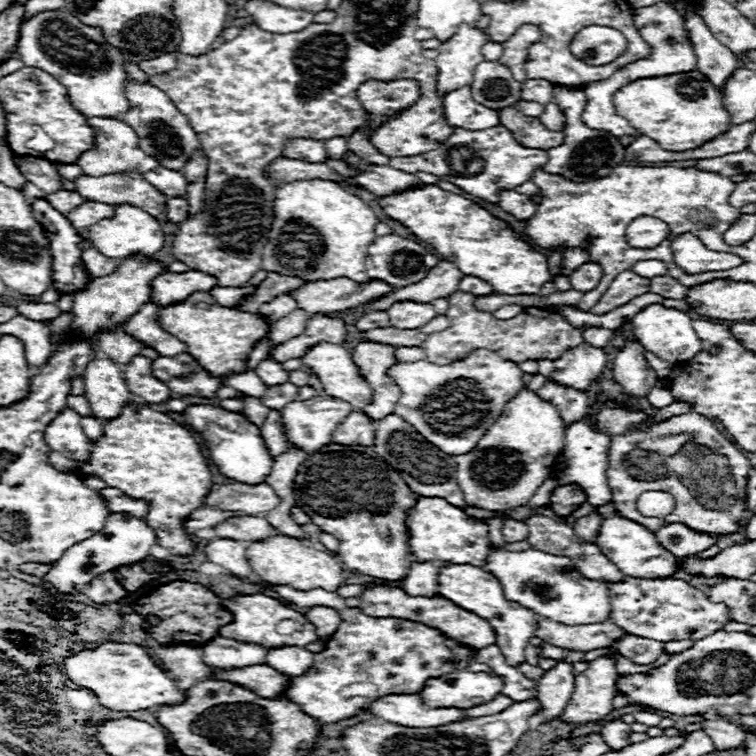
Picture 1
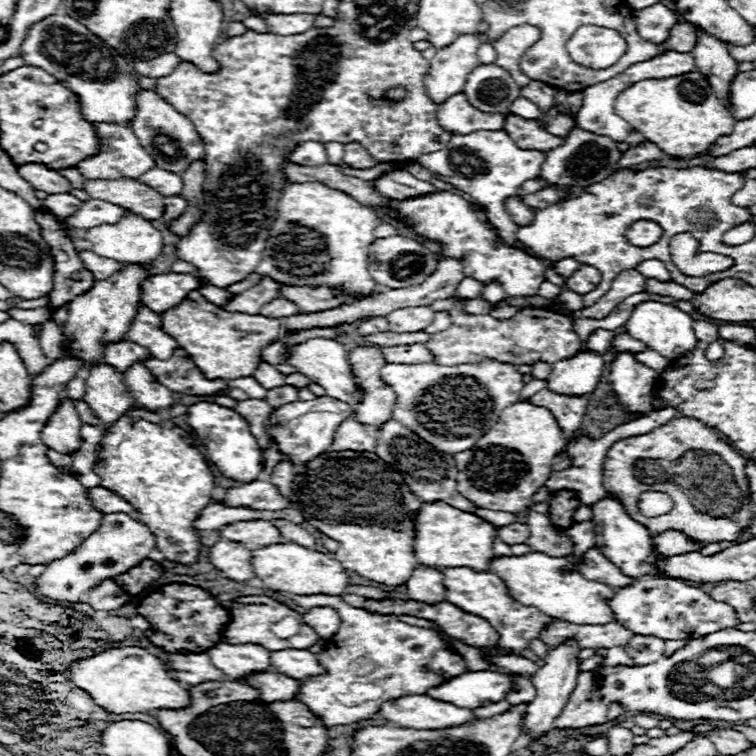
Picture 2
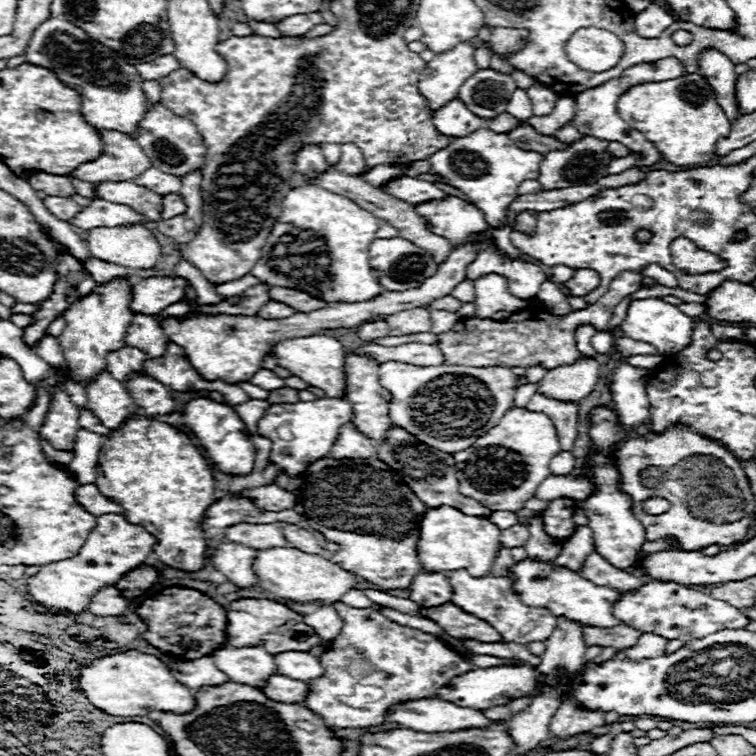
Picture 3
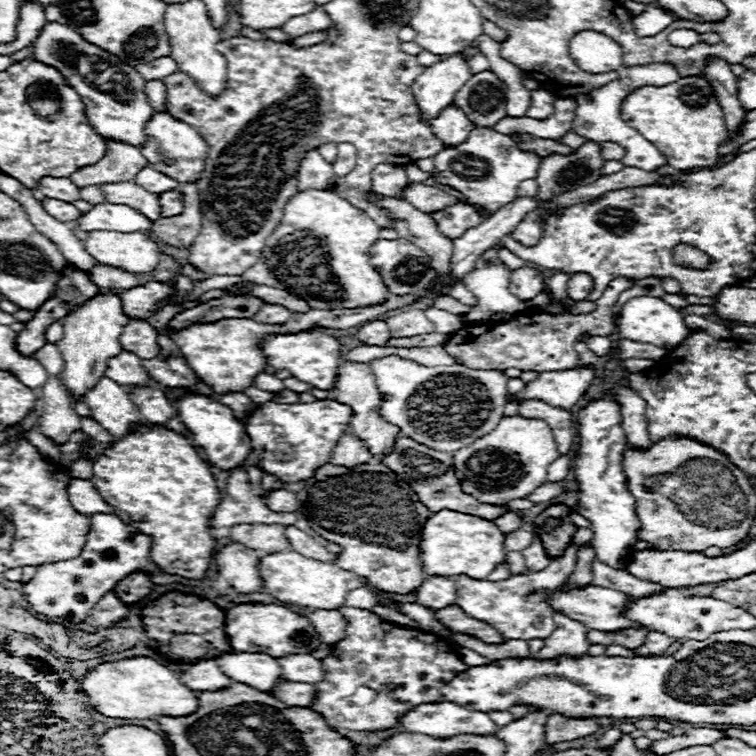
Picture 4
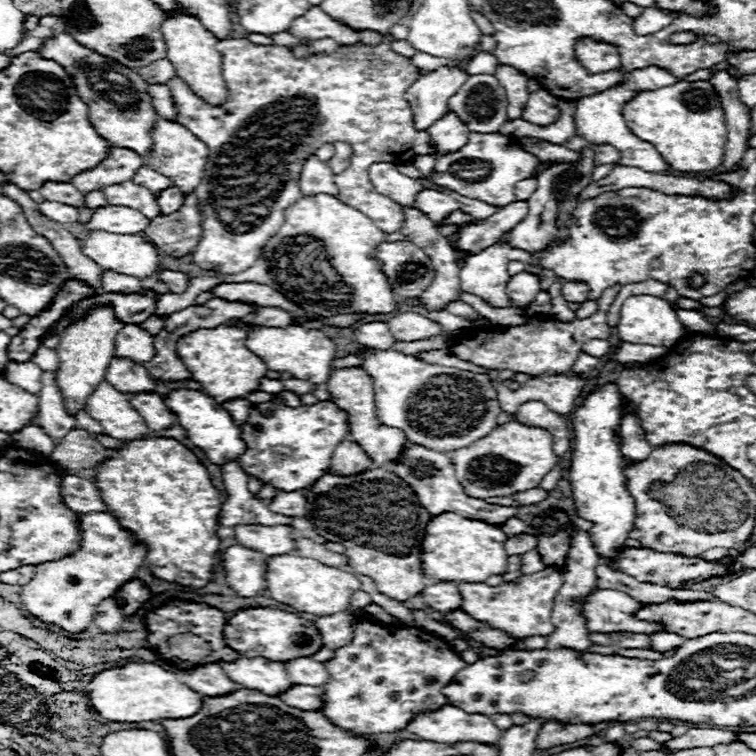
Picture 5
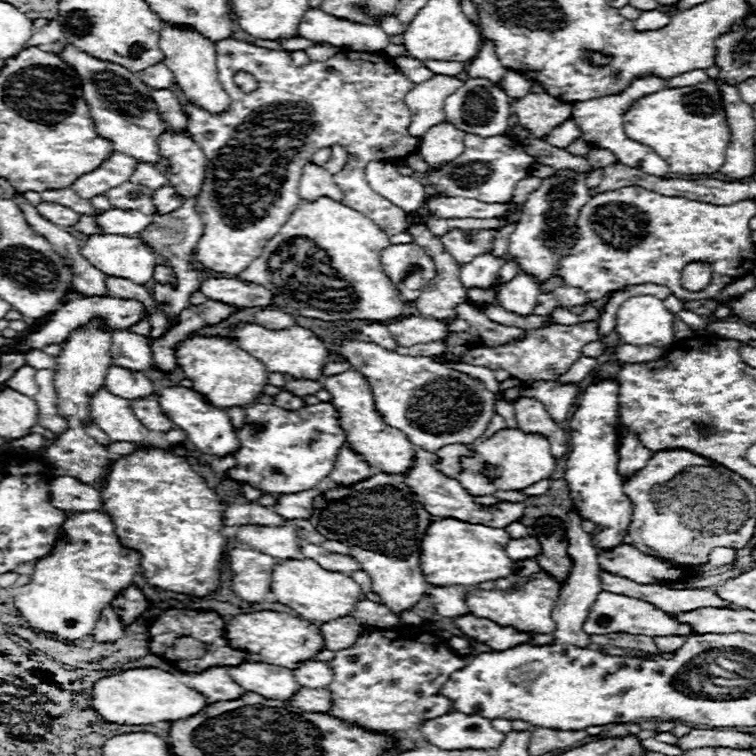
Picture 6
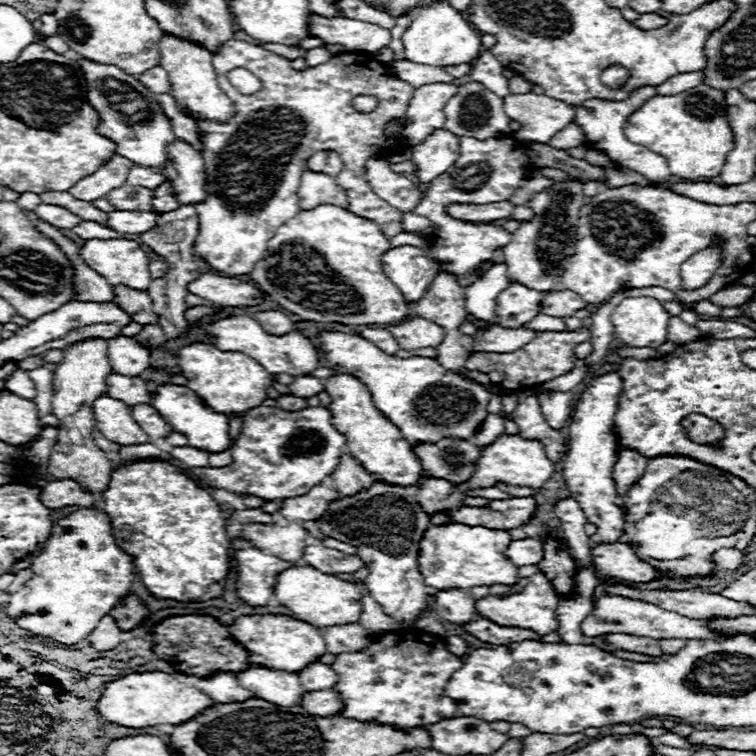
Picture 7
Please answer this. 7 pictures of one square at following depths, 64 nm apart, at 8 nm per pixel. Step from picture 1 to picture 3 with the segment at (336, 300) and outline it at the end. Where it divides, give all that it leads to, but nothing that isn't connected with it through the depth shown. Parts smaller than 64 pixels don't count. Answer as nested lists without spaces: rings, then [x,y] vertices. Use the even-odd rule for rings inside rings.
[[[278,286],[270,288],[270,298],[272,300],[286,300],[286,304],[296,308],[298,312],[312,312],[314,308],[326,308],[328,306],[318,296],[310,296],[308,292],[302,292],[296,288],[278,288]]]

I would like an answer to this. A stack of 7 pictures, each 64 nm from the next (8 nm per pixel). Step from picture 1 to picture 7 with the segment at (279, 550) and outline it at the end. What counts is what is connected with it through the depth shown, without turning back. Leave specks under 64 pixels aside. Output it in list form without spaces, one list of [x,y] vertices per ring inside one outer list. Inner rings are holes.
[[[292,566],[282,570],[276,576],[274,584],[276,602],[290,608],[298,620],[310,622],[318,628],[324,628],[328,624],[346,624],[346,622],[358,622],[358,616],[362,612],[360,600],[362,592],[356,588],[354,582],[346,582],[336,578],[334,574],[324,574],[316,570],[314,566]]]

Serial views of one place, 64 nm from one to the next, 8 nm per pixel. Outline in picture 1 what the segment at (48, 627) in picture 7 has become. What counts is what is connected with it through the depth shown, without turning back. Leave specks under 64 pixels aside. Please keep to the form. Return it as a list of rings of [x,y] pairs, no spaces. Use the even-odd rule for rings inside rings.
[[[112,512],[100,532],[82,540],[66,550],[66,554],[52,566],[52,570],[44,576],[56,592],[76,594],[80,592],[98,572],[108,572],[118,568],[118,564],[132,564],[148,556],[150,546],[156,544],[154,530],[146,524],[144,518],[136,518],[128,512]]]

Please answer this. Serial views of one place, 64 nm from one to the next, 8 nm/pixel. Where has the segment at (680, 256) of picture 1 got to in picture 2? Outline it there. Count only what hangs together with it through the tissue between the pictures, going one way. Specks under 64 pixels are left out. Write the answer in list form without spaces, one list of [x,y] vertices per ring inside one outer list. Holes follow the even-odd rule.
[[[690,232],[676,234],[670,240],[670,254],[672,262],[688,276],[706,276],[710,272],[722,272],[732,266],[728,264],[728,256],[702,252],[698,240]]]

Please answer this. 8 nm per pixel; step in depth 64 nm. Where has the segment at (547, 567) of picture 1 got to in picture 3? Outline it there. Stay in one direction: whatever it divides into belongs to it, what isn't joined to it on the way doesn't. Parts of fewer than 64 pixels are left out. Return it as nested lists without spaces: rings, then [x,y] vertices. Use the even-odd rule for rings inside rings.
[[[526,558],[512,564],[510,578],[514,592],[526,606],[546,608],[554,616],[564,616],[574,622],[594,624],[600,628],[606,628],[606,624],[620,624],[620,620],[612,614],[612,604],[618,600],[618,590],[610,586],[598,586],[564,566],[554,566],[552,562],[542,562],[538,558]]]

